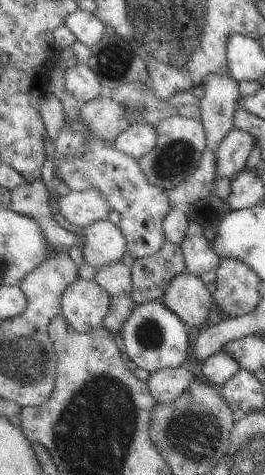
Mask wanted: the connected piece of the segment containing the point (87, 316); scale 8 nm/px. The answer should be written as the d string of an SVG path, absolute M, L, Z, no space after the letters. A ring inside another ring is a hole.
M82 278L70 285L62 299L64 314L69 323L84 334L104 327L104 321L110 315L111 304L111 294L105 287L95 280L84 280Z

